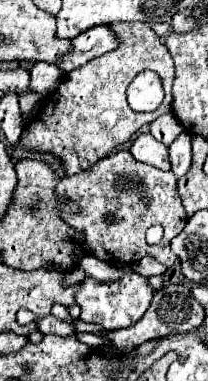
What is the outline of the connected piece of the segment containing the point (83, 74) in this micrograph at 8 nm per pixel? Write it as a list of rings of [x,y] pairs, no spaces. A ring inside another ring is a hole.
[[[115,22],[109,24],[109,28],[113,34],[117,34],[119,46],[63,76],[55,90],[51,114],[35,116],[35,120],[25,126],[19,138],[19,146],[25,150],[55,154],[63,164],[65,176],[91,168],[93,162],[109,156],[115,148],[125,144],[143,124],[151,124],[161,114],[171,112],[173,60],[159,36],[147,22]],[[143,70],[153,70],[161,78],[165,92],[161,106],[151,114],[133,112],[125,98],[129,82]]]

